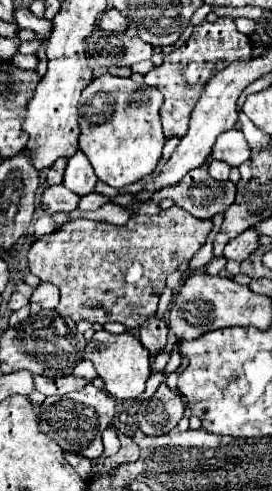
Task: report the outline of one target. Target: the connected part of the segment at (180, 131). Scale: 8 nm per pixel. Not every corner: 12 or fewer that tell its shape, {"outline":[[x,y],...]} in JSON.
{"outline":[[232,19],[204,21],[144,75],[166,139],[188,131],[206,81],[252,57]]}

